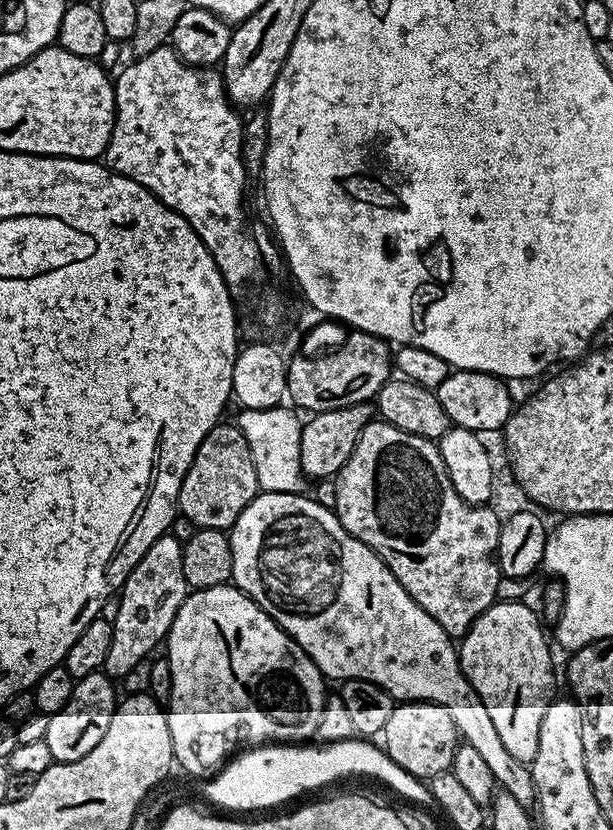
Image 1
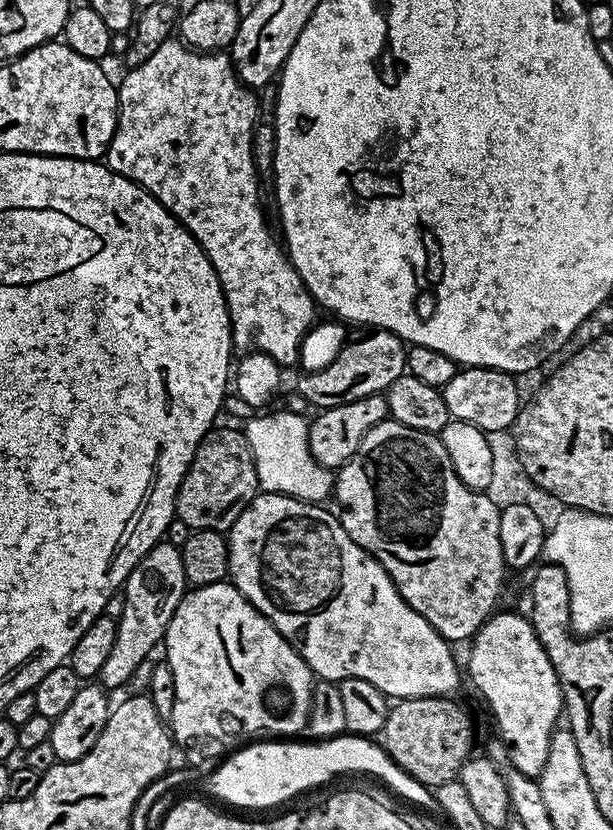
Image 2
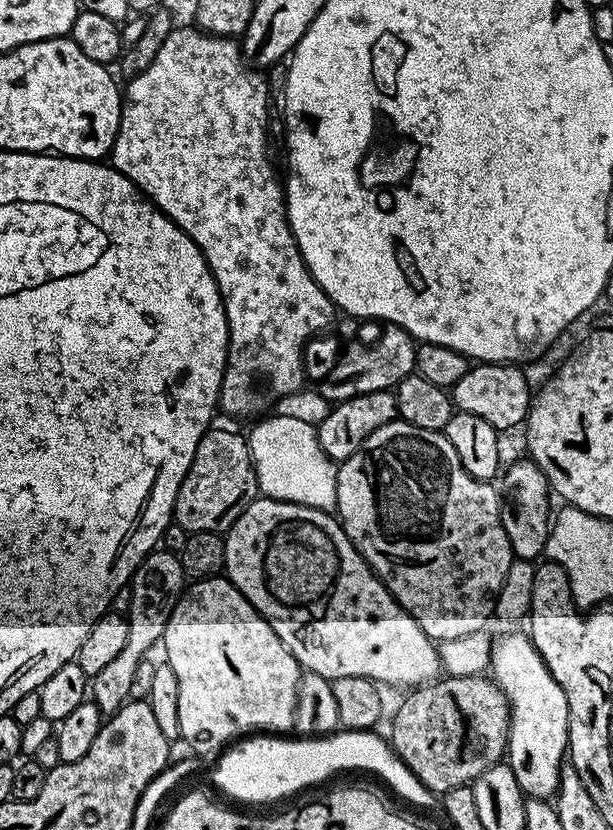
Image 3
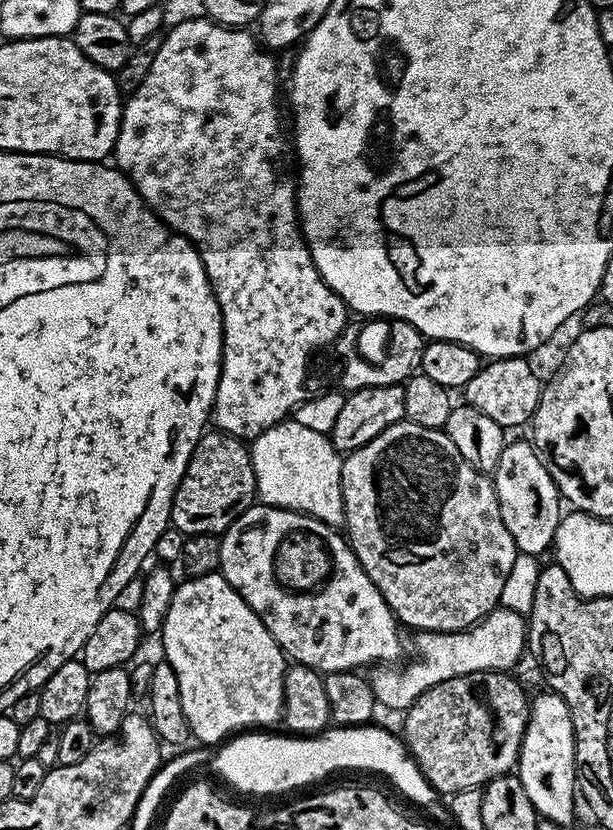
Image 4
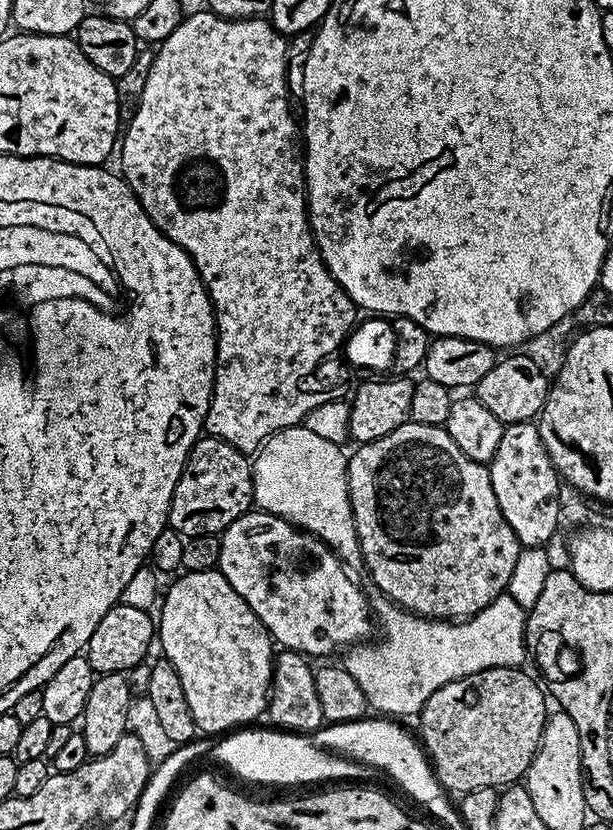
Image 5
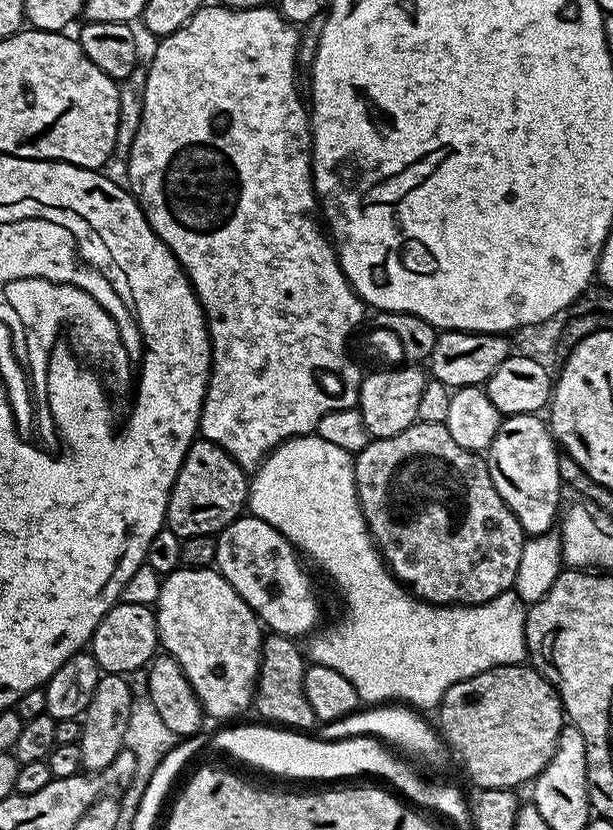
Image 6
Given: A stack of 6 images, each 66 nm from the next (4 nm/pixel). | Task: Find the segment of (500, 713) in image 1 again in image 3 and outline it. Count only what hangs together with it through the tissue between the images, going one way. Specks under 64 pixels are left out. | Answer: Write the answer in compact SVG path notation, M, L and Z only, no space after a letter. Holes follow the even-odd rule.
M512 632L492 644L490 676L508 700L506 763L514 770L518 786L528 798L555 797L560 787L560 769L565 767L568 751L568 703L562 686L548 673L531 639L520 632Z

